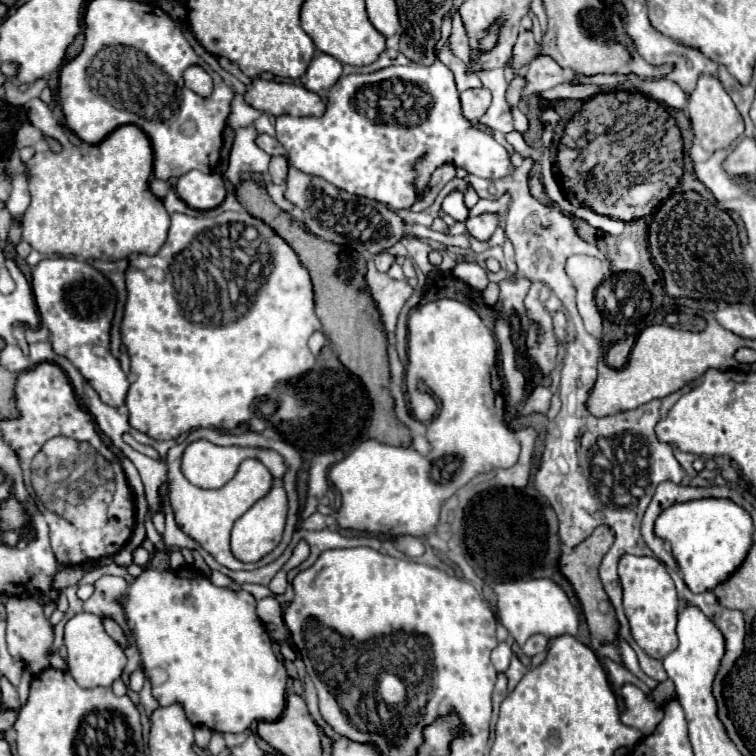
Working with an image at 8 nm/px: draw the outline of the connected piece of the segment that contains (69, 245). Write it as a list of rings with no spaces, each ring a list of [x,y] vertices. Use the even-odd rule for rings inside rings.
[[[32,98],[30,102],[26,102],[22,106],[22,110],[30,122],[32,122],[32,118],[36,118],[34,126],[38,126],[40,130],[44,130],[46,136],[56,138],[64,146],[62,152],[58,152],[58,154],[54,154],[50,150],[36,152],[26,162],[28,174],[30,174],[28,184],[30,184],[32,202],[22,220],[22,240],[26,240],[34,250],[38,250],[42,254],[76,256],[82,260],[88,260],[88,258],[100,258],[100,260],[118,260],[120,258],[122,260],[134,252],[156,254],[166,240],[168,226],[170,226],[170,214],[166,212],[162,200],[150,192],[148,180],[152,174],[154,152],[152,152],[152,144],[150,144],[148,136],[134,124],[124,124],[124,126],[116,128],[116,132],[112,132],[100,144],[74,146],[62,132],[62,126],[54,120],[48,104],[44,104],[40,98]],[[120,136],[130,136],[130,140],[132,140],[130,160],[124,164],[122,164],[124,146],[120,142],[122,140]]]

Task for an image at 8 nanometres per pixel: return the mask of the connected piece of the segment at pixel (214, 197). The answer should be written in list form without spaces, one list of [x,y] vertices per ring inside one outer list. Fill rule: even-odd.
[[[200,170],[182,174],[176,182],[176,192],[194,210],[212,210],[226,198],[222,176],[216,172],[204,174]]]

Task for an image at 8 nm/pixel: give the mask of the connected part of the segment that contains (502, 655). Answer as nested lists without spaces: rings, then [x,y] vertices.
[[[500,642],[494,650],[492,650],[492,664],[496,668],[496,672],[506,672],[512,660],[512,648],[510,642]]]

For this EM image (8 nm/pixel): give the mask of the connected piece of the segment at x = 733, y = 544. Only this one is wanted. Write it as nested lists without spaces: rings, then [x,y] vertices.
[[[700,498],[666,508],[654,530],[670,544],[686,586],[698,594],[714,590],[744,562],[752,546],[754,526],[750,514],[730,498]]]

